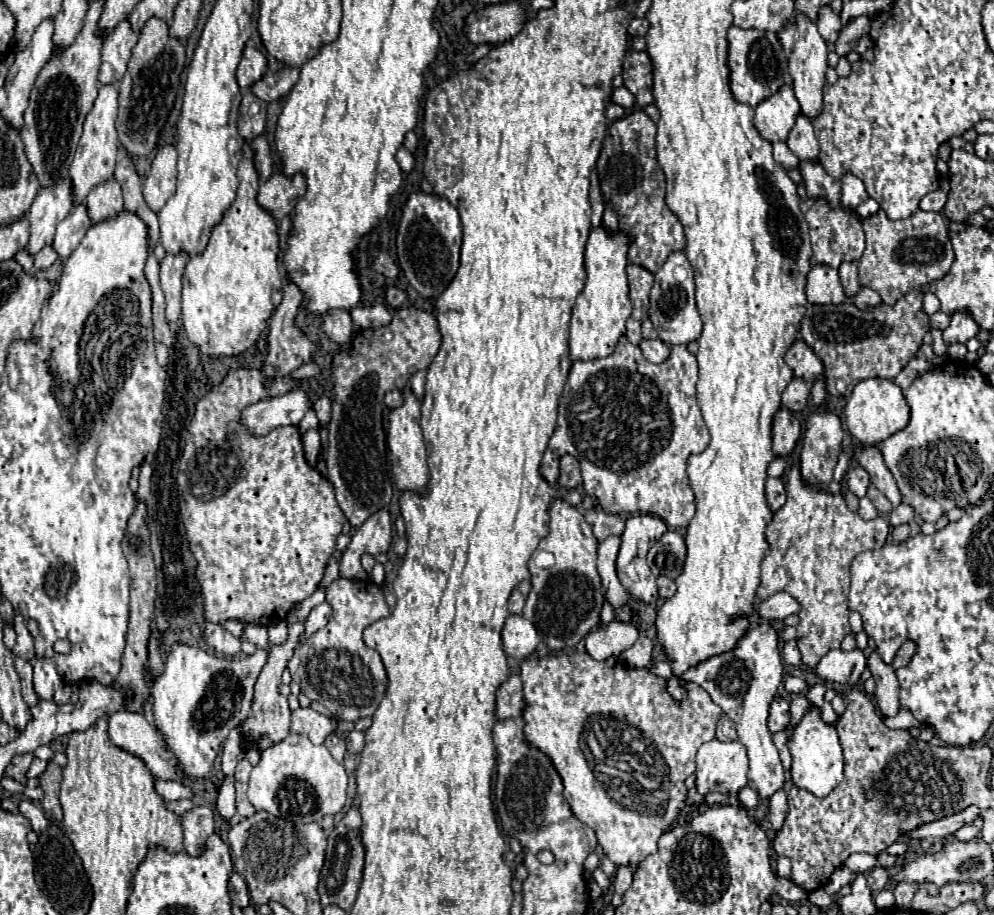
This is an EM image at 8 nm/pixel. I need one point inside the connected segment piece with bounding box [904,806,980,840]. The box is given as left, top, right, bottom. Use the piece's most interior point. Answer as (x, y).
(949, 824)

